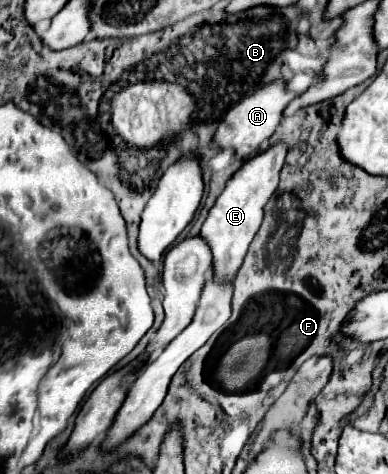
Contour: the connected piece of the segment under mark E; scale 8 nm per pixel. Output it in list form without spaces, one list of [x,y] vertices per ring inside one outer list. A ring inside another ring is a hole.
[[[276,142],[268,146],[266,150],[258,150],[256,154],[246,158],[242,168],[228,180],[224,192],[218,196],[216,204],[210,208],[200,234],[212,248],[212,256],[214,256],[212,266],[218,278],[234,278],[234,274],[238,272],[248,252],[248,246],[262,224],[264,206],[270,200],[270,196],[276,192],[280,170],[286,162],[286,154],[288,154],[286,144]]]

